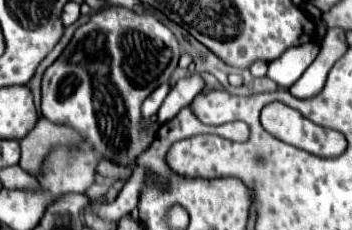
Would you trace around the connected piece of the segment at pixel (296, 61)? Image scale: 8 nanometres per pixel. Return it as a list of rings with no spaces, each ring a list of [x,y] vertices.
[[[317,42],[289,48],[285,56],[279,56],[279,60],[269,64],[267,76],[273,82],[277,82],[281,88],[291,88],[301,78],[301,74],[307,70],[307,66],[317,58],[317,54],[319,54]]]

